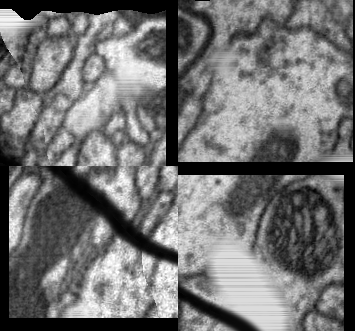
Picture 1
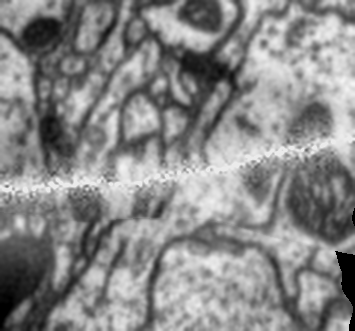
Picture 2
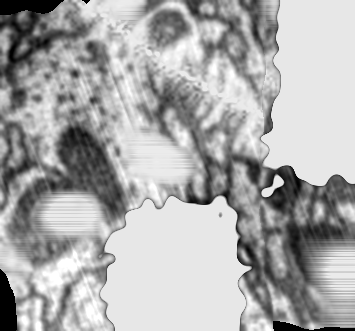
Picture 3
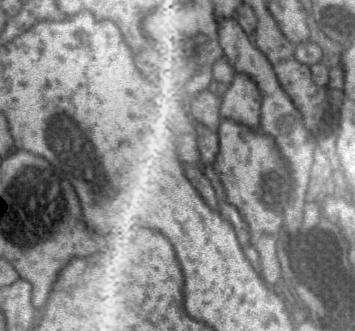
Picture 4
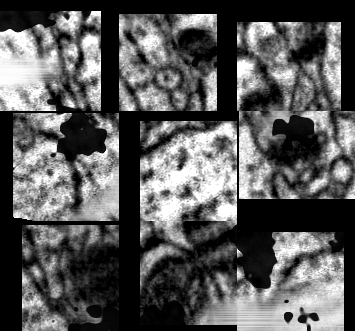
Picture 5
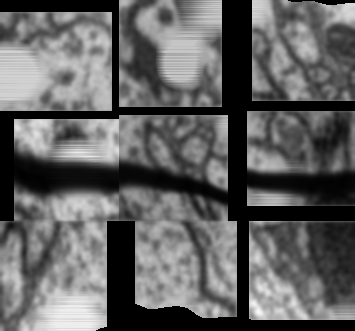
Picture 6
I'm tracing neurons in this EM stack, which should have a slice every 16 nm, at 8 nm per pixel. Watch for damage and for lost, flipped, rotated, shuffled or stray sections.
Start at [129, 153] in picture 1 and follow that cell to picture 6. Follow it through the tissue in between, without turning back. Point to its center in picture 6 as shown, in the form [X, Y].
[195, 150]

